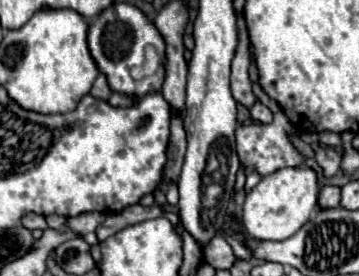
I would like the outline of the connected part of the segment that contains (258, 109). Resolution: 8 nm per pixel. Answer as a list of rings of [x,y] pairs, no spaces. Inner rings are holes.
[[[256,98],[256,102],[254,102],[254,106],[250,108],[250,114],[252,114],[254,120],[258,120],[258,122],[262,122],[262,124],[270,124],[270,122],[272,122],[272,112],[270,112],[270,108],[266,108],[258,98]]]

